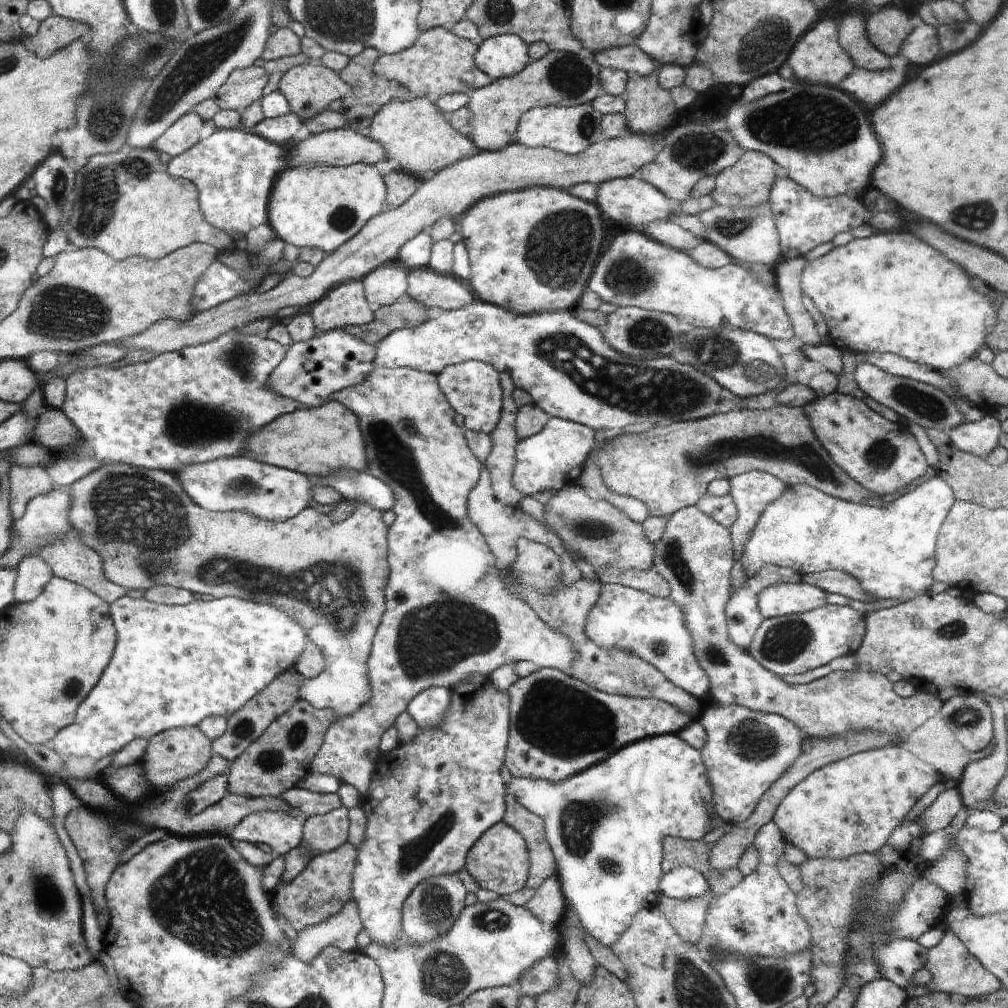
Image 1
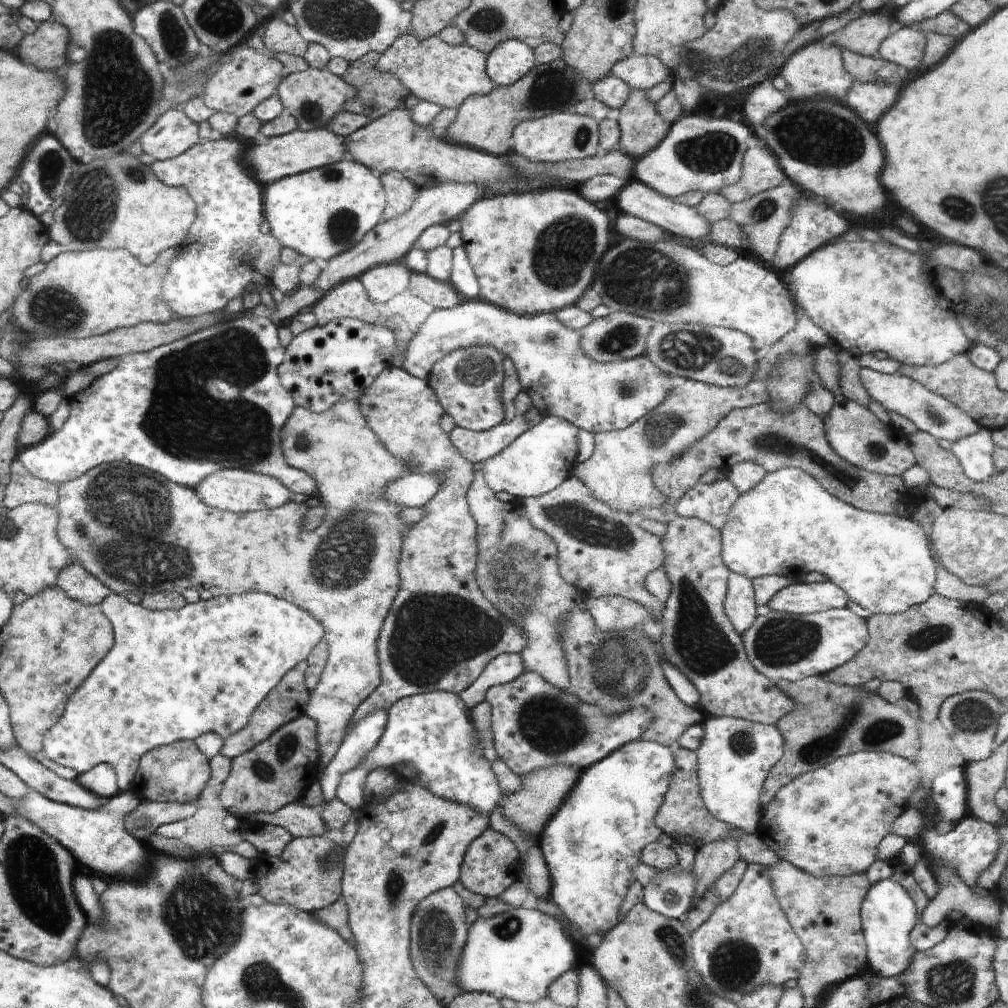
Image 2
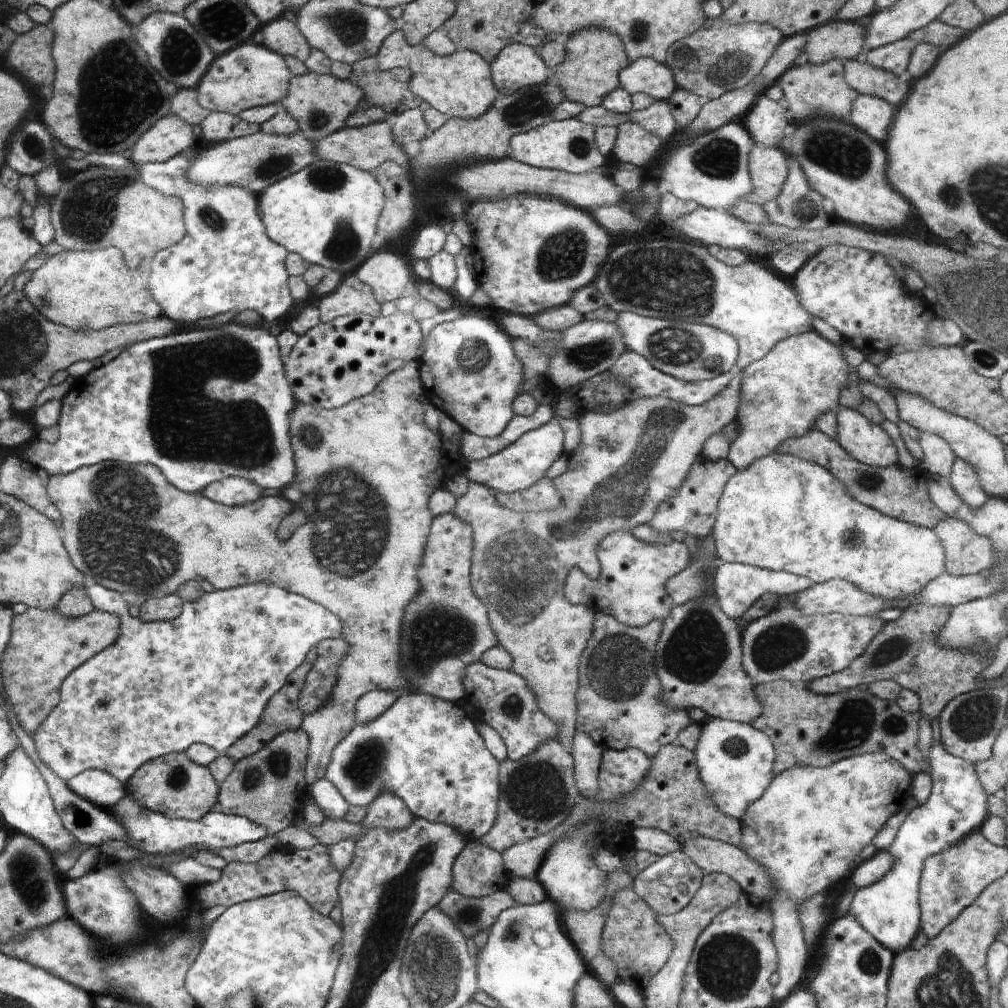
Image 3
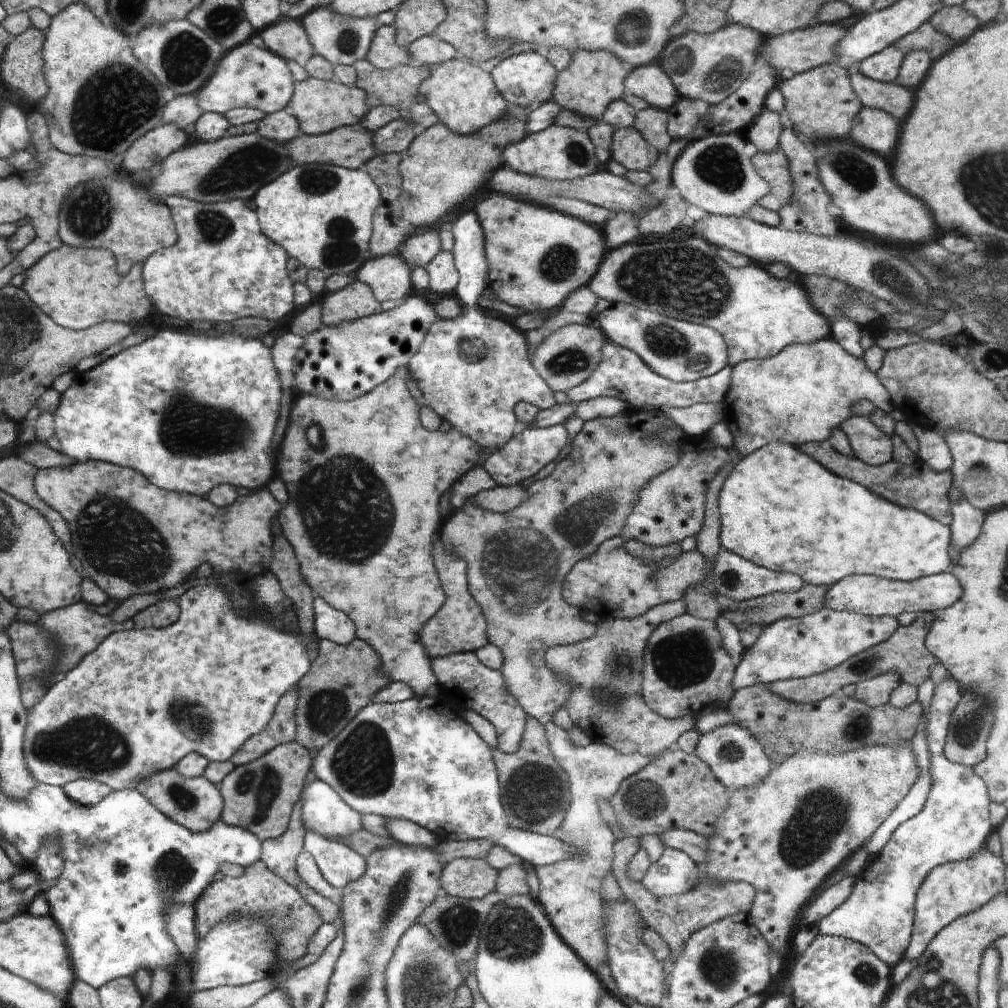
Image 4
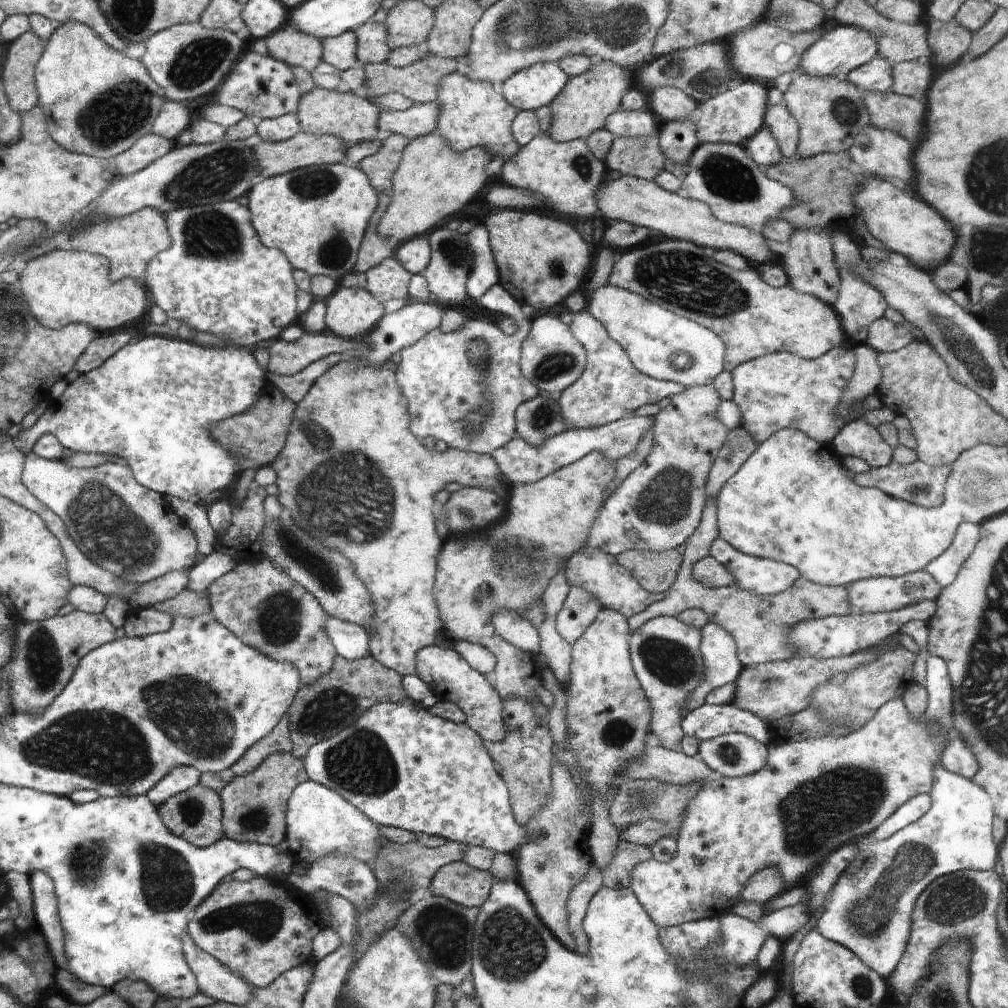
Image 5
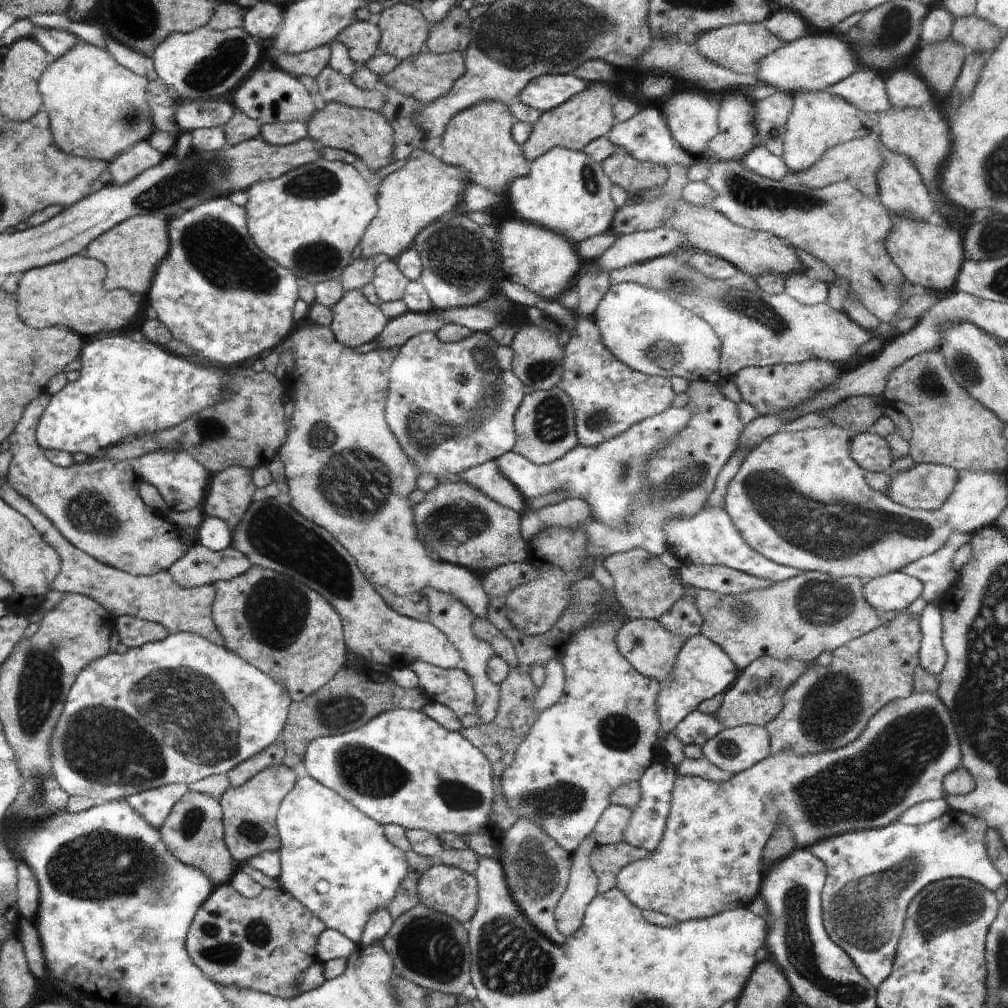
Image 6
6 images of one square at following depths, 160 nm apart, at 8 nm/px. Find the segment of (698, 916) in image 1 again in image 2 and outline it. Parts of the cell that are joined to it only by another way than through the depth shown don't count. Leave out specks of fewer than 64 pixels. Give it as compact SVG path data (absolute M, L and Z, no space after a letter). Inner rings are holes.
M822 675L789 682L778 680L778 692L784 692L790 700L796 700L791 714L776 722L784 738L784 753L768 772L761 789L760 804L766 808L776 792L798 778L830 764L836 758L859 751L890 752L910 762L918 762L920 734L916 715L910 714L901 704L889 704L875 692L862 686L836 685L824 682ZM732 834L726 840L710 842L708 846L702 846L697 850L693 863L696 872L696 888L694 888L694 896L692 896L692 910L698 906L702 896L705 896L706 892L714 886L714 882L726 870L735 866L738 860L741 860L736 840L738 838L734 838L734 834Z

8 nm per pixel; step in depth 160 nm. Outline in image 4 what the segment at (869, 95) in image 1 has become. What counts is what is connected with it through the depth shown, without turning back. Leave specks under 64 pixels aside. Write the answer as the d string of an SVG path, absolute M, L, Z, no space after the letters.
M864 107L854 117L854 124L849 130L848 138L856 146L876 153L888 163L888 156L898 144L898 121L887 112L876 107Z

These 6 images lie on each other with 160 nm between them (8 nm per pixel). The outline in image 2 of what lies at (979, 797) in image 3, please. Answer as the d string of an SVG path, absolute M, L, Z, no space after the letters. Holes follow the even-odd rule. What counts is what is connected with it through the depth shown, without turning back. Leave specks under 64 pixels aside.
M946 766L930 779L935 812L942 824L960 822L970 813L966 806L966 776L960 766ZM880 880L866 892L860 916L867 950L867 965L871 972L884 978L896 977L900 972L904 972L914 952L917 952L910 944L910 933L918 924L918 908L909 892L896 880Z

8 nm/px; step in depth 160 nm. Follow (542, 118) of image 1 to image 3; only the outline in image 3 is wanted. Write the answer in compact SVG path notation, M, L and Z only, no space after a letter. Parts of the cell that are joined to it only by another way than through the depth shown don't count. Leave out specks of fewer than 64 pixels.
M576 118L552 119L538 128L515 134L509 140L506 158L543 169L556 169L572 174L586 174L606 162L595 143L595 127Z

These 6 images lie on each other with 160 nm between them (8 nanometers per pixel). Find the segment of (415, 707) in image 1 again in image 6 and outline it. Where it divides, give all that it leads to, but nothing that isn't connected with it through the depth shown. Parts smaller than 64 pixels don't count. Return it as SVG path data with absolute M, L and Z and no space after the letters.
M391 710L353 731L318 737L308 744L305 767L314 780L340 793L382 826L400 824L405 830L420 829L436 836L451 833L462 839L468 835L488 834L494 826L496 792L490 761L461 732L444 728L423 711Z

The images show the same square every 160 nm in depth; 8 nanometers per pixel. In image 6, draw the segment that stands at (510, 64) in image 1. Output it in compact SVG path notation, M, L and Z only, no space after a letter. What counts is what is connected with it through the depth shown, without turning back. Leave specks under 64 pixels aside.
M546 73L528 82L517 100L544 112L566 102L586 87L580 78L572 74Z

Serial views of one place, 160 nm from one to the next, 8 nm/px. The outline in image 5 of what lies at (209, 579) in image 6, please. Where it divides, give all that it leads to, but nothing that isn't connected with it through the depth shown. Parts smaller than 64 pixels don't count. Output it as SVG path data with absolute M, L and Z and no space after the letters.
M169 572L164 576L137 586L131 596L130 606L153 607L156 603L181 594L188 587L189 572Z

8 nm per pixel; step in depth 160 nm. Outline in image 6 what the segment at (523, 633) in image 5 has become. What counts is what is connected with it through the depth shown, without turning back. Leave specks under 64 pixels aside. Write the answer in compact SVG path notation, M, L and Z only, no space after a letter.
M310 323L300 324L284 346L296 354L294 371L282 381L285 389L296 396L296 404L287 440L278 450L292 497L291 505L310 522L326 528L348 550L383 602L399 615L426 622L430 604L423 590L432 587L456 597L476 616L486 618L490 599L478 576L470 569L463 570L434 558L416 534L415 510L408 496L416 490L419 466L410 462L411 458L404 454L384 420L389 368L400 347L356 354L337 339L333 329Z

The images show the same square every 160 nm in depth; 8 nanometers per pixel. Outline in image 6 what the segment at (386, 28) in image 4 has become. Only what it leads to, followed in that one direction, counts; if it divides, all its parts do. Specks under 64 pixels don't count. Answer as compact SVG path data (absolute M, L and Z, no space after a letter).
M374 20L354 21L336 36L336 40L348 47L352 60L359 65L368 62L380 52L380 39L381 32Z

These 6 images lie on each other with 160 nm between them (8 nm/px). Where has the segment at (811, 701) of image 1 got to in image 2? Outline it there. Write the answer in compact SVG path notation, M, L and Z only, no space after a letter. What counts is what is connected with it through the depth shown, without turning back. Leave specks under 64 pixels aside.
M677 516L667 526L667 532L662 536L664 546L664 570L672 582L672 592L664 604L662 618L662 636L659 649L666 656L670 664L674 664L700 694L699 708L707 715L728 716L728 718L742 718L748 722L776 725L776 722L791 714L796 708L796 700L788 698L766 676L754 670L745 652L742 636L734 630L732 622L724 613L724 599L727 594L729 569L722 560L722 540L720 531L710 524L696 520L696 518L682 518Z

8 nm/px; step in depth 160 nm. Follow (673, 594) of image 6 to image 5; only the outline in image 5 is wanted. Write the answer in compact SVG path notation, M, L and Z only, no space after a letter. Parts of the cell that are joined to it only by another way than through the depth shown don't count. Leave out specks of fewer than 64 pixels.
M632 549L621 552L616 560L631 572L644 590L665 593L676 580L683 554L678 549L662 552Z

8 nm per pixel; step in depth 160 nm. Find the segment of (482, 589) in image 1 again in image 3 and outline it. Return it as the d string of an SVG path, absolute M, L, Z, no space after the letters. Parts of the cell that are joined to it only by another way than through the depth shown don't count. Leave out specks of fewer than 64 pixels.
M452 512L434 517L429 535L430 544L425 544L426 556L421 558L422 566L417 568L418 580L422 580L422 594L404 609L399 659L403 676L415 687L414 693L434 695L455 703L466 695L463 684L466 668L480 661L484 652L498 646L499 642L490 626L487 606L474 592L471 584L471 556L475 544L473 528Z

